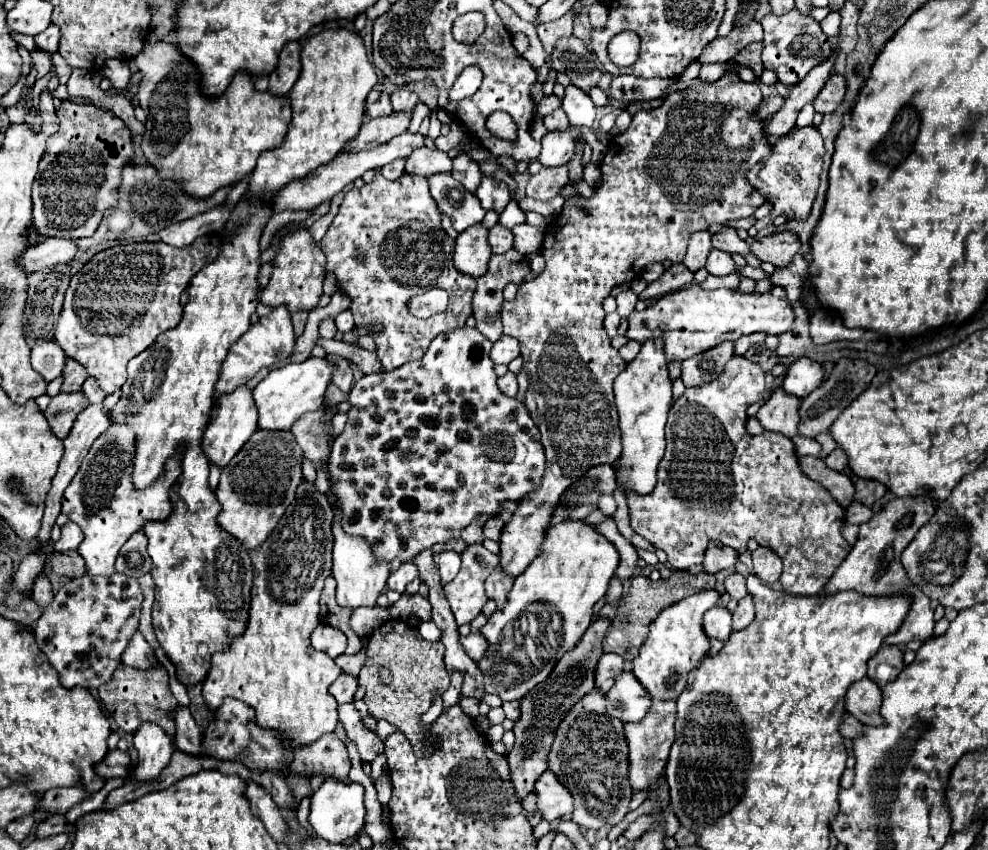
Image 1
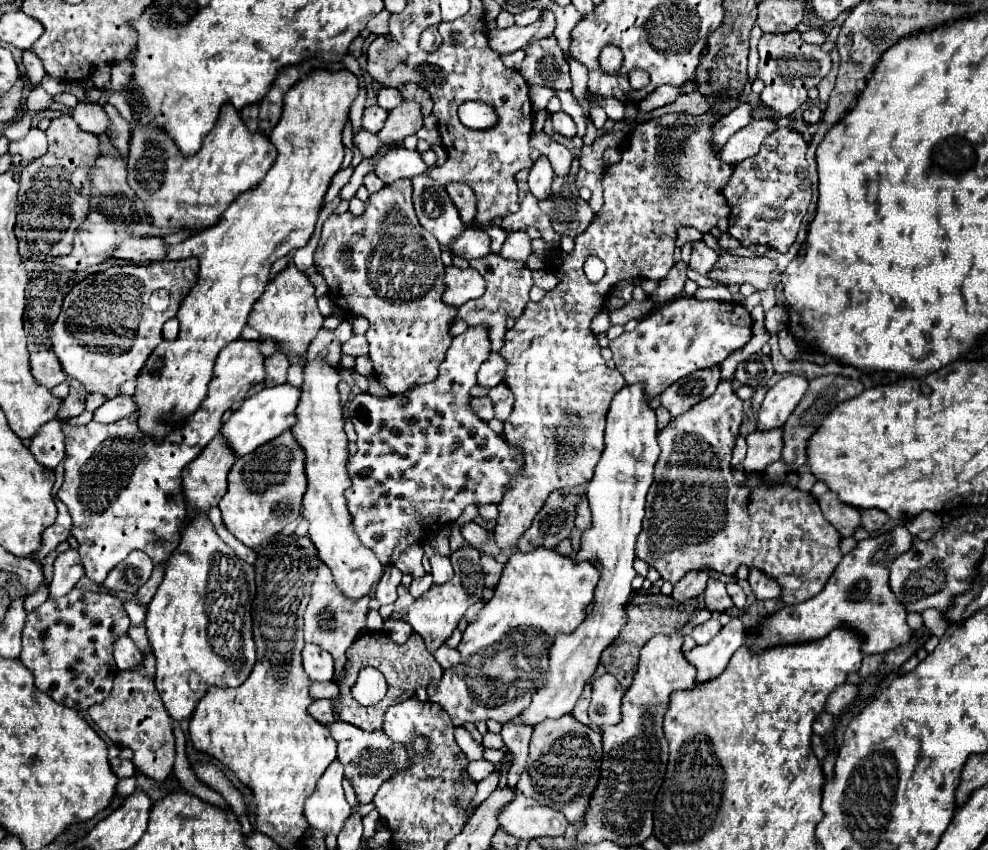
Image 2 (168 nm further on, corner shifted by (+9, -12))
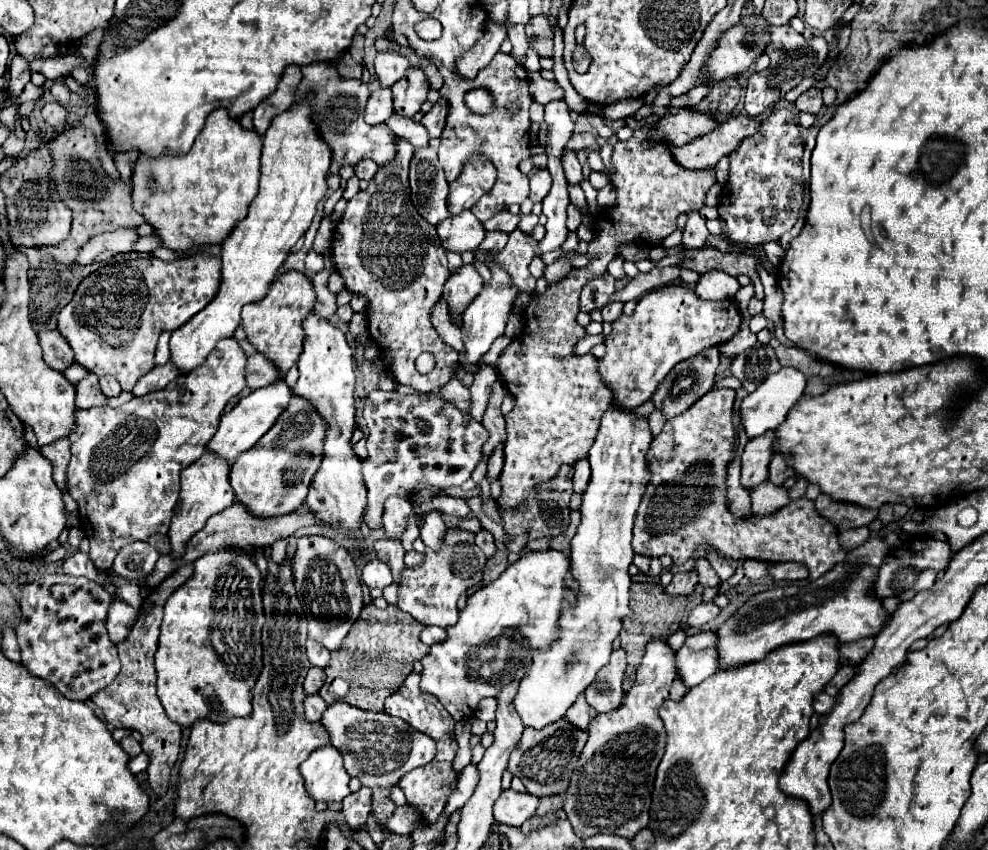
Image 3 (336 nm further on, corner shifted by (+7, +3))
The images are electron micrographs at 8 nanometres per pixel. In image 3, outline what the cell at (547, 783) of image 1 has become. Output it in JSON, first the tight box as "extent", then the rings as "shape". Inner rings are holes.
{"extent":[493,788,539,828],"shape":[[[511,788],[503,790],[493,806],[493,816],[497,822],[519,828],[525,820],[529,820],[539,806],[539,798],[527,792],[515,792]]]}

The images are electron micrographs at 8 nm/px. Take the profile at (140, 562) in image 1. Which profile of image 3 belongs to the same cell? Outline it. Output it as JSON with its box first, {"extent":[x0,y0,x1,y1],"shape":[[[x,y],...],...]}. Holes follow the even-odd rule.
{"extent":[113,542,159,578],"shape":[[[135,542],[127,544],[127,548],[121,548],[115,562],[113,572],[121,578],[141,578],[147,576],[155,562],[159,558],[159,552],[149,542]]]}

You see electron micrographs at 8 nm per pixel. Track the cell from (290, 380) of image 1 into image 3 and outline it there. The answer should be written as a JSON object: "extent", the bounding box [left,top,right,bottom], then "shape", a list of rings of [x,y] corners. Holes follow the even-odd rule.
{"extent":[207,380,291,460],"shape":[[[275,380],[273,384],[265,386],[265,388],[257,388],[255,392],[251,392],[249,396],[241,398],[229,412],[225,412],[221,416],[219,422],[219,430],[217,434],[209,440],[207,450],[215,452],[217,456],[225,458],[225,460],[235,460],[241,452],[249,450],[251,446],[255,446],[255,442],[277,422],[277,418],[281,416],[281,412],[287,408],[289,400],[291,400],[291,388],[287,386],[285,380]]]}

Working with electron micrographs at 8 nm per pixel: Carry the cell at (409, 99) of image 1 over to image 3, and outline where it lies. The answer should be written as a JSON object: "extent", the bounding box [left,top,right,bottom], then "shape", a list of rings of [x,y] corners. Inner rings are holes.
{"extent":[375,52,409,88],"shape":[[[381,52],[375,58],[375,72],[383,88],[391,88],[407,72],[409,62],[397,52]]]}

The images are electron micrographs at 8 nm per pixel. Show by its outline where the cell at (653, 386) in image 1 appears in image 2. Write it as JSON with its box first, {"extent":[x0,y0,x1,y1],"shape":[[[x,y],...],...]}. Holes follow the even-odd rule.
{"extent":[513,383,659,727],"shape":[[[643,383],[623,387],[611,401],[605,427],[605,449],[593,471],[593,479],[587,485],[587,499],[591,507],[591,527],[581,535],[581,549],[573,561],[589,561],[601,571],[599,585],[595,589],[593,611],[571,633],[557,633],[549,649],[549,671],[545,685],[533,693],[531,705],[521,711],[513,723],[535,727],[545,719],[559,719],[573,711],[575,701],[583,693],[585,685],[593,677],[599,657],[621,633],[627,623],[625,607],[631,597],[631,581],[637,575],[633,569],[635,541],[641,531],[645,495],[653,483],[653,465],[659,457],[657,445],[657,417],[649,407],[643,393]]]}

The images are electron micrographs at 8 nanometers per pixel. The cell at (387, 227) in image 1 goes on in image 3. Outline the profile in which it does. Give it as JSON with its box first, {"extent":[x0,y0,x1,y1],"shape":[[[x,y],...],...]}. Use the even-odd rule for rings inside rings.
{"extent":[333,140,459,392],"shape":[[[399,140],[399,156],[379,168],[375,178],[369,182],[369,188],[353,196],[335,228],[333,234],[333,262],[337,272],[345,280],[345,288],[353,294],[361,294],[369,300],[367,318],[369,318],[369,334],[377,344],[381,354],[387,360],[387,368],[395,382],[411,386],[417,392],[435,392],[451,380],[451,364],[459,358],[459,352],[447,346],[437,330],[431,324],[431,310],[439,304],[443,296],[443,282],[449,276],[447,270],[447,254],[439,244],[437,228],[429,224],[417,208],[411,204],[411,188],[409,188],[409,162],[413,156],[413,146],[405,140]],[[421,352],[431,352],[437,360],[437,366],[429,374],[419,374],[415,370],[415,358]]]}

